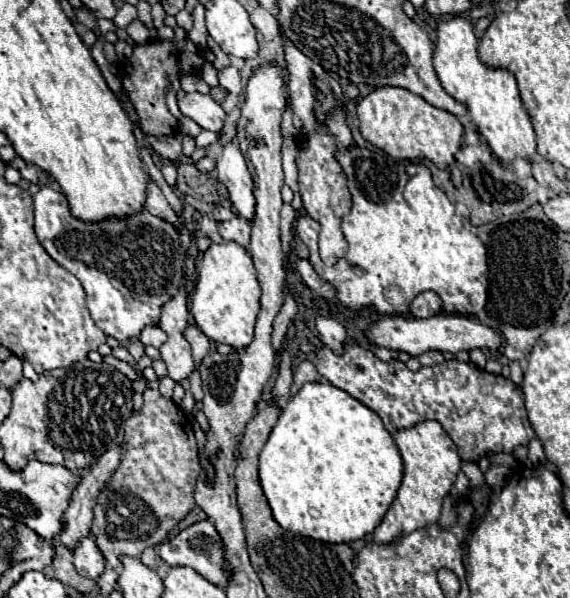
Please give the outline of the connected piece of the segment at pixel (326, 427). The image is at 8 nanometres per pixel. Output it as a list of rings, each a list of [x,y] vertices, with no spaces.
[[[307,383],[281,411],[261,455],[259,481],[275,521],[285,529],[325,543],[351,543],[373,533],[393,503],[403,479],[401,453],[381,419],[331,383]]]

